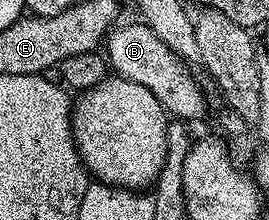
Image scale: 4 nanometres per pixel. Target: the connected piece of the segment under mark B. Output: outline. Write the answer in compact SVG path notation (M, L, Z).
M138 20L131 26L115 25L104 39L104 54L109 69L117 77L144 84L144 88L148 88L148 92L152 92L152 96L156 96L175 119L191 120L205 112L206 98L197 80L190 75L191 67L180 55L172 52L150 26Z

